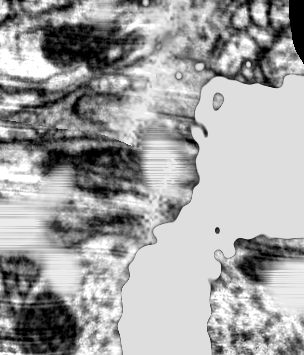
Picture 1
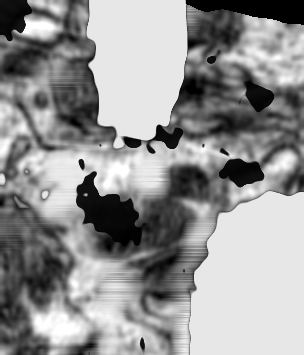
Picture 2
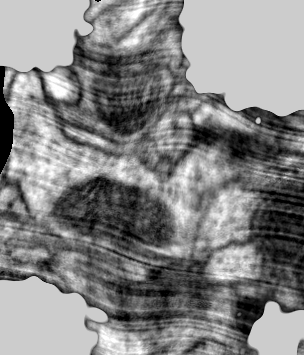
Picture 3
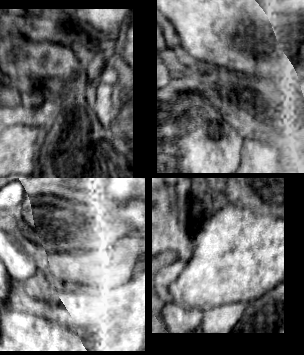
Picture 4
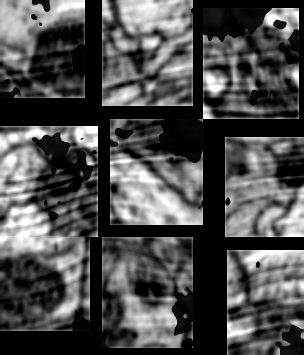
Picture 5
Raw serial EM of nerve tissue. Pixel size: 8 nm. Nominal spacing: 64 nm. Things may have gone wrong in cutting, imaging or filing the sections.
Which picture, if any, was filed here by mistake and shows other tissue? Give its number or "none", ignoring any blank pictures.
1

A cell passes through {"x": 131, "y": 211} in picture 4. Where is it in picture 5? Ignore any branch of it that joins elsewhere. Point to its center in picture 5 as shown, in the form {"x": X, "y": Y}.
{"x": 235, "y": 330}

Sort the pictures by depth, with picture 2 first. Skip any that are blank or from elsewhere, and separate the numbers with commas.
2, 5, 3, 4

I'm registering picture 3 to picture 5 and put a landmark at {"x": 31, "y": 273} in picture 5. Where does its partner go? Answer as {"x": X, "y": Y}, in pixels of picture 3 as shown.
{"x": 154, "y": 207}

